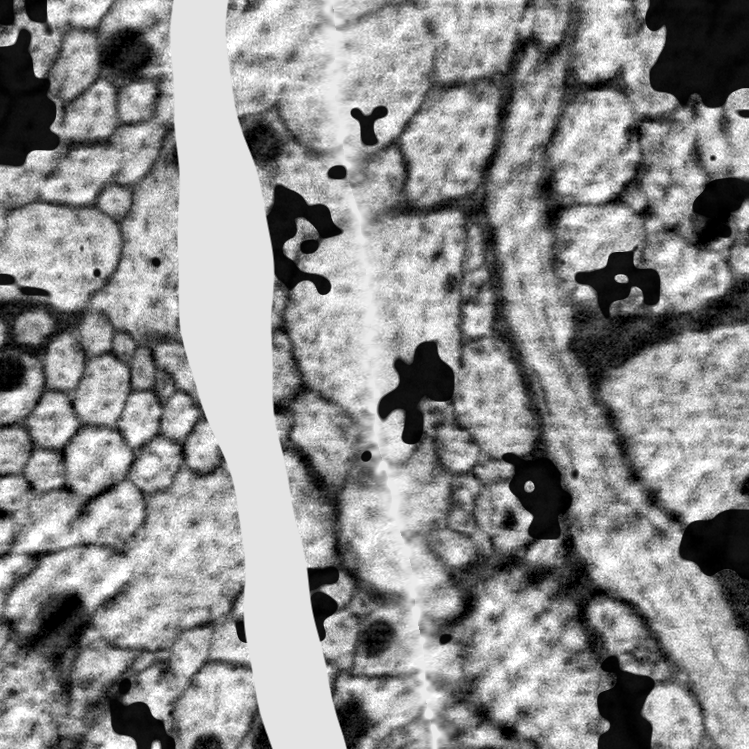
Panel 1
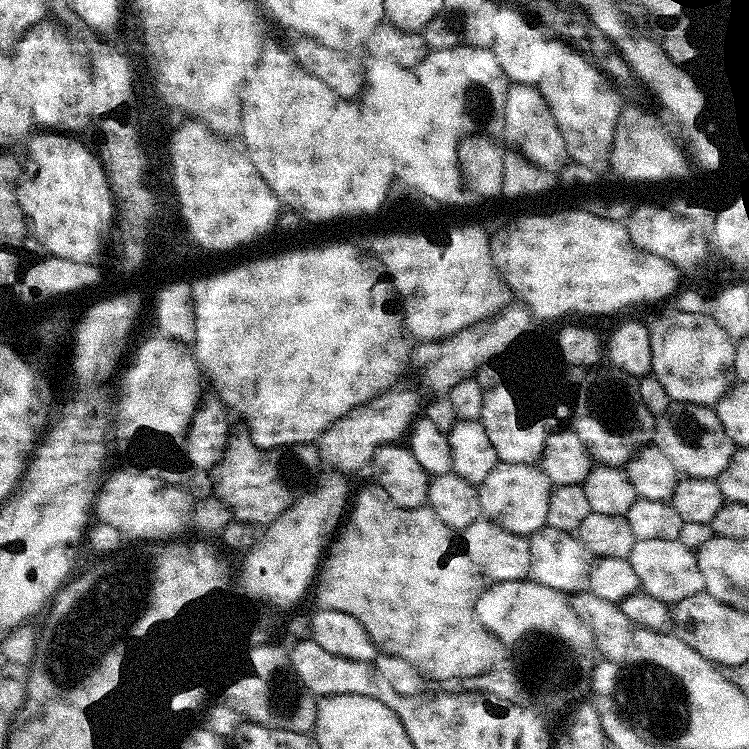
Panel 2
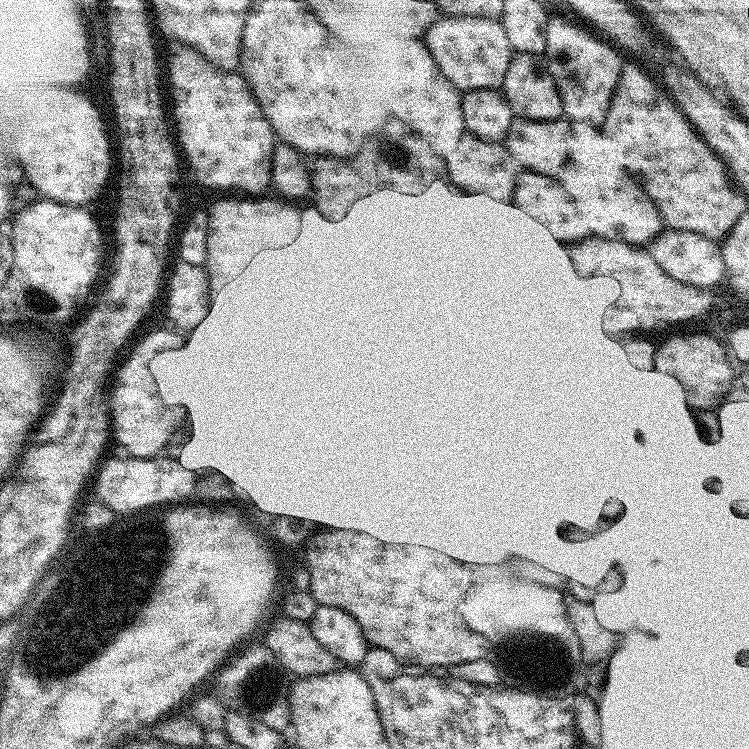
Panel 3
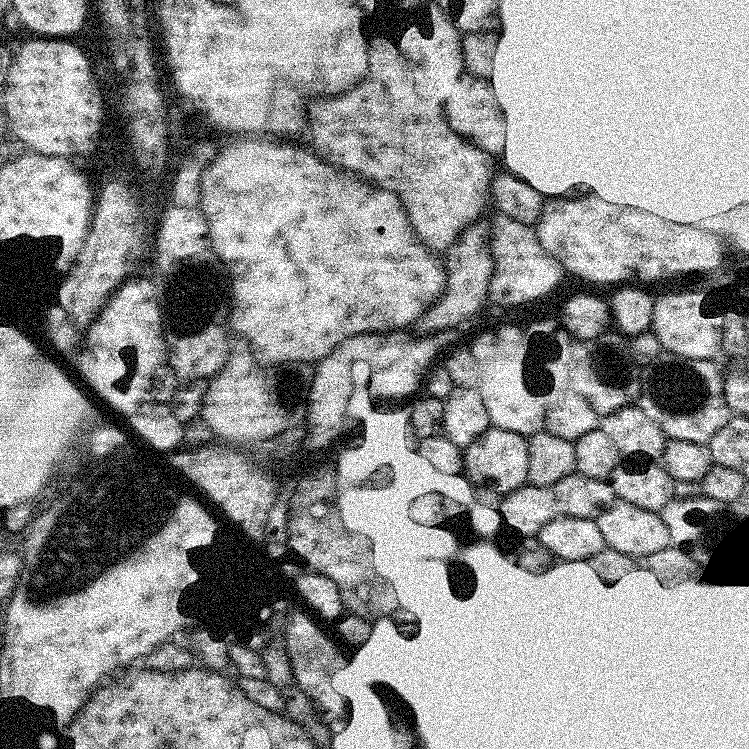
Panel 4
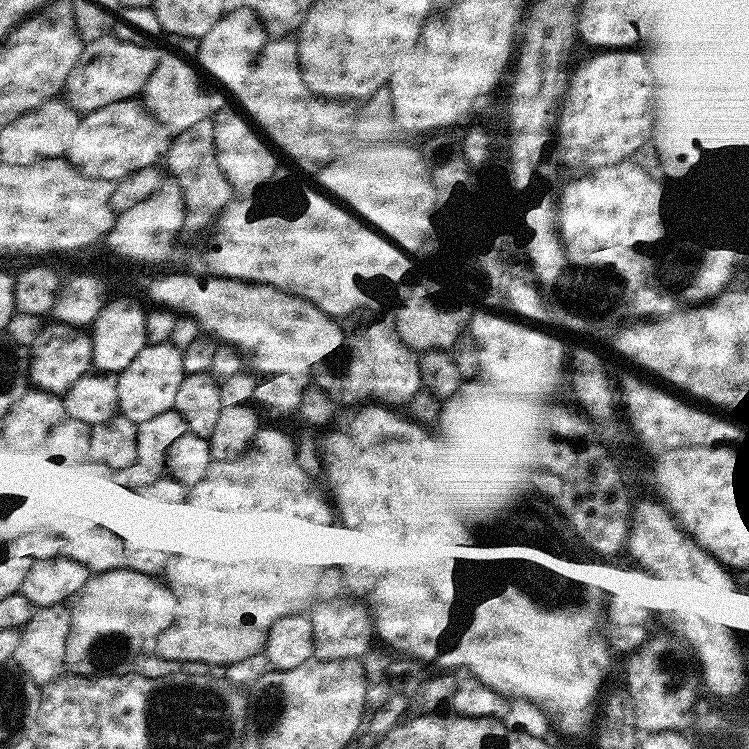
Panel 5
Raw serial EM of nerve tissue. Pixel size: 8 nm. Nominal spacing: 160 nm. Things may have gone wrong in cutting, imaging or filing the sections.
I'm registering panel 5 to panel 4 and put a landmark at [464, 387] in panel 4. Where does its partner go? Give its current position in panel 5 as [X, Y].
[211, 363]

